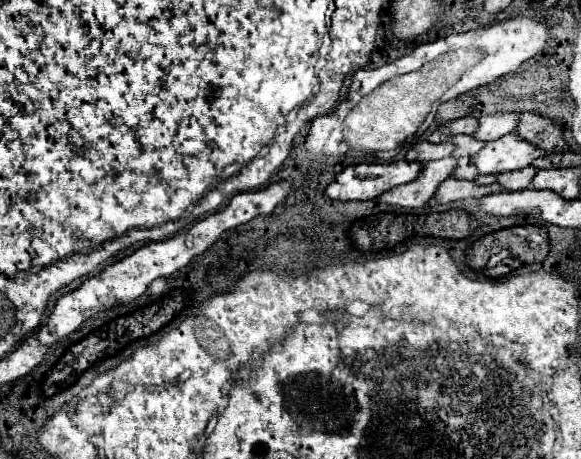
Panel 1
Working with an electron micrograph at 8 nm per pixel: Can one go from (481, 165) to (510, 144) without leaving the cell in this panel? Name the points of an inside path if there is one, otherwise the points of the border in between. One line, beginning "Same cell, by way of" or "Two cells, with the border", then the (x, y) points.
Same cell, by way of (495, 156)

